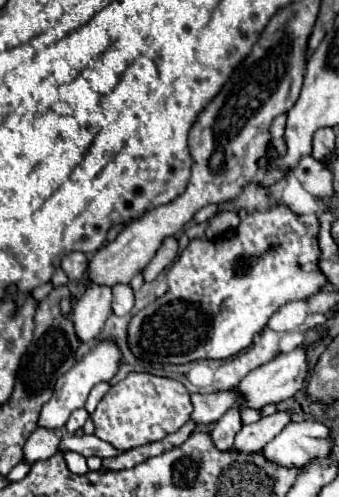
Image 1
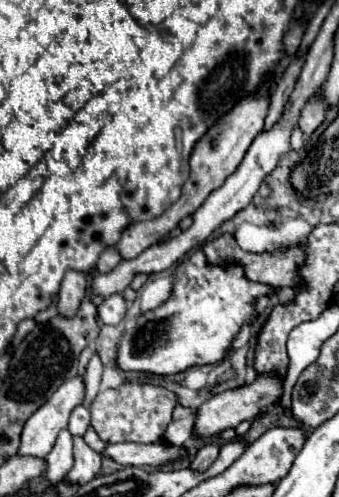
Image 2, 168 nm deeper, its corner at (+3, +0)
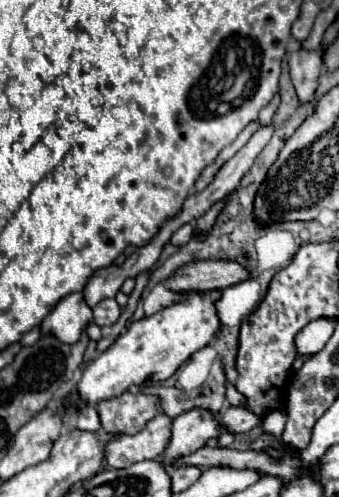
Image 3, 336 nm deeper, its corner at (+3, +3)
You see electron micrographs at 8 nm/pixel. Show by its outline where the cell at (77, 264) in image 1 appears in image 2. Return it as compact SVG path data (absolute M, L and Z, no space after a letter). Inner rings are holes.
M67 271L65 279L61 283L59 299L57 299L59 315L63 315L67 319L75 317L85 295L87 295L87 277L77 271Z

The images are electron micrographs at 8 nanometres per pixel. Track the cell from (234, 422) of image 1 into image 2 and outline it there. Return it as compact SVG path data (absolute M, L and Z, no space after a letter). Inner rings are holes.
M205 445L205 447L195 455L195 459L191 461L189 469L191 469L191 471L205 471L205 469L211 467L211 463L217 459L217 455L219 455L219 449L217 449L215 445Z

